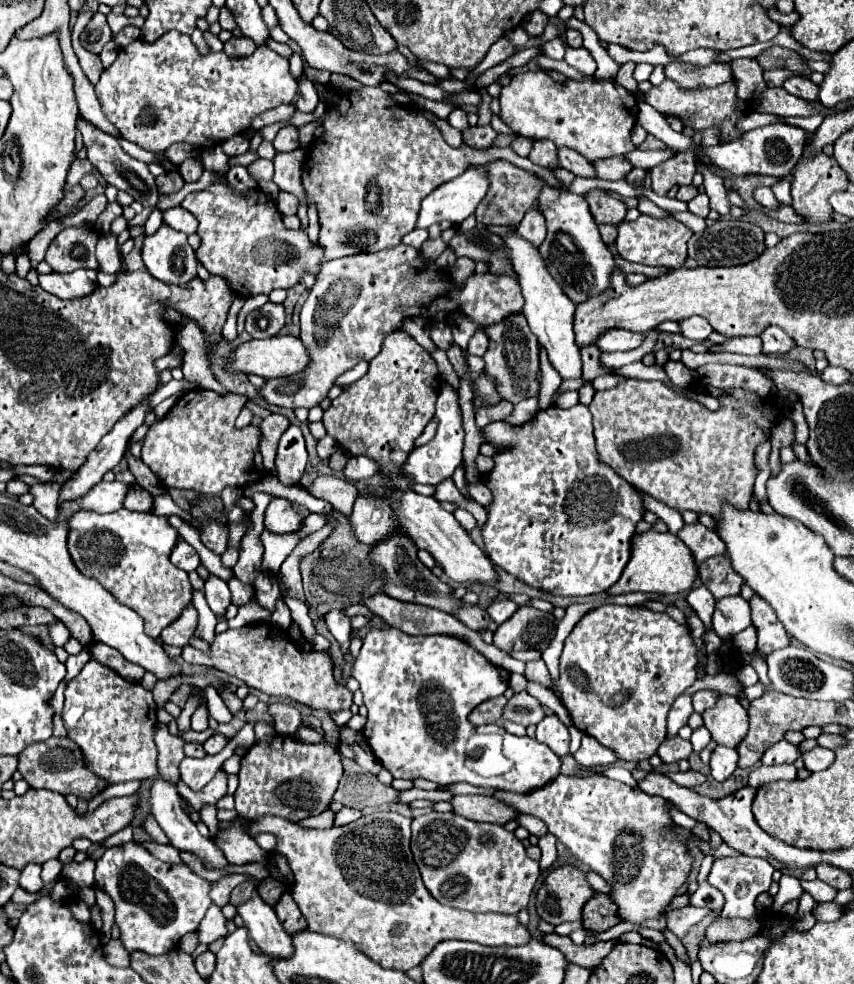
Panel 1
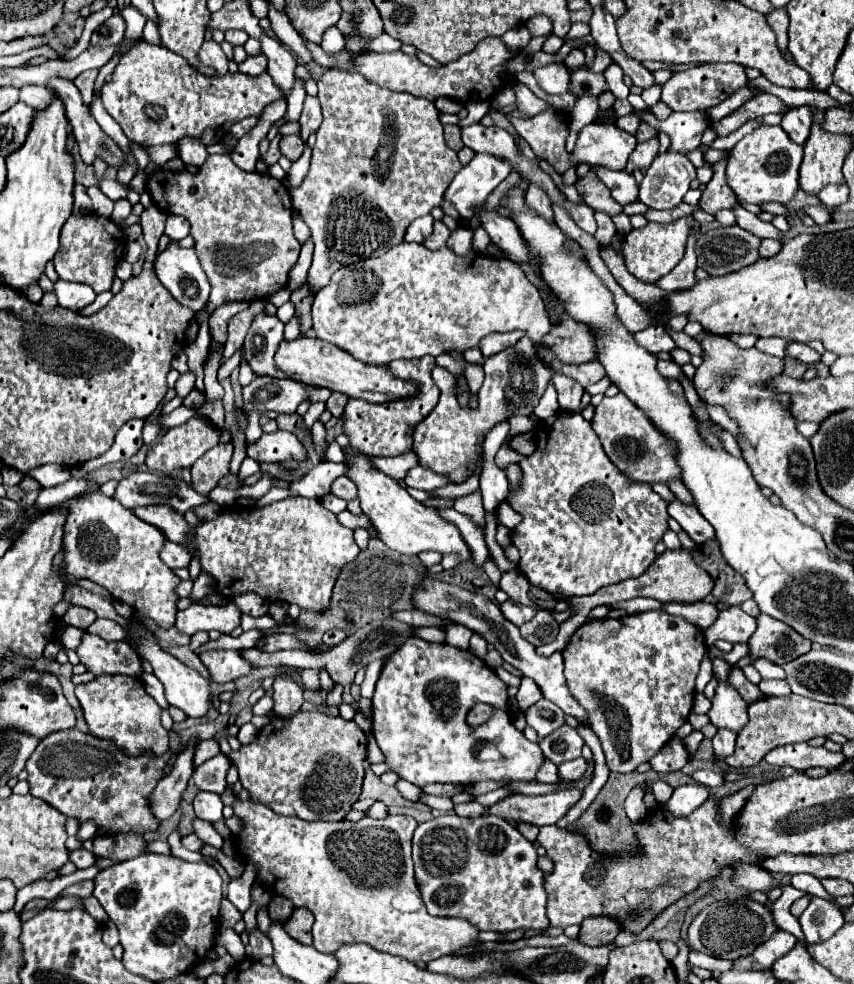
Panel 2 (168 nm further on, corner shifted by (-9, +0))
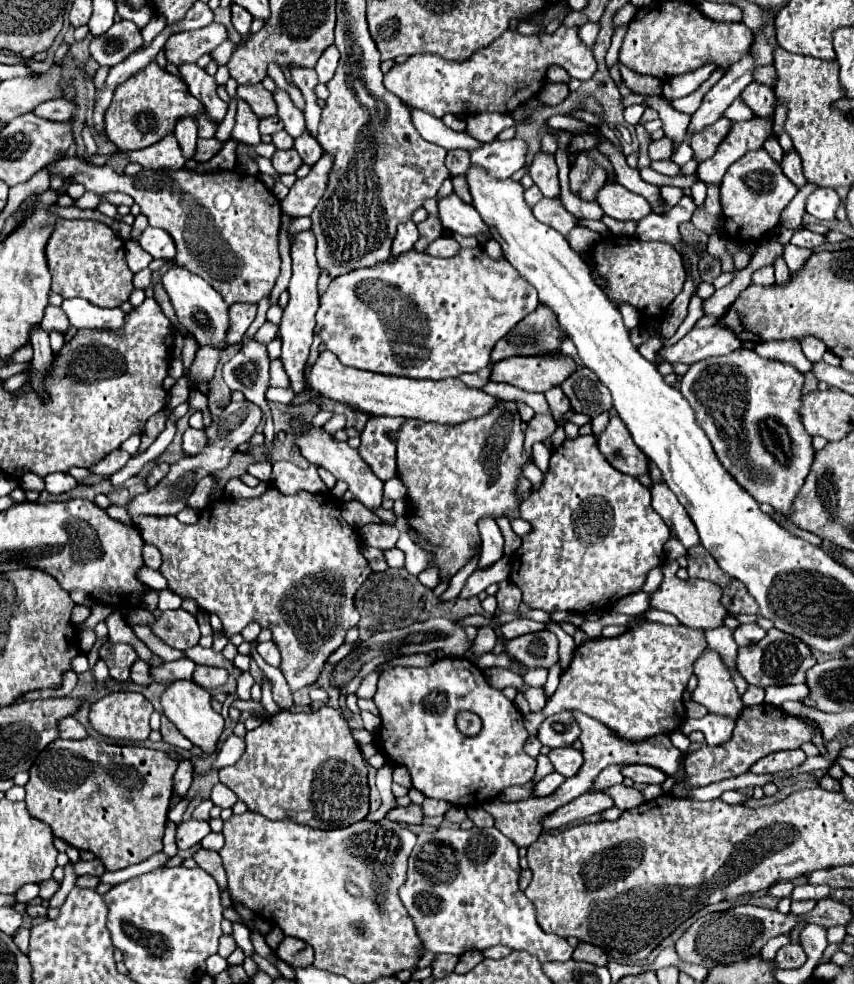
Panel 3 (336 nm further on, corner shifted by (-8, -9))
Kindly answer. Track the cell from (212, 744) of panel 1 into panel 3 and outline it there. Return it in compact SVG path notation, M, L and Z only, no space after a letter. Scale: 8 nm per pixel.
M181 760L177 766L177 772L173 776L173 794L183 798L191 786L191 782L193 782L193 764L189 760Z

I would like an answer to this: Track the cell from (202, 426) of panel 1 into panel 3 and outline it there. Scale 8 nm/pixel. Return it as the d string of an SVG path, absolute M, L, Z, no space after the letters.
M157 464L147 476L147 488L153 488L155 484L159 484L167 476L167 472L169 472L169 464Z

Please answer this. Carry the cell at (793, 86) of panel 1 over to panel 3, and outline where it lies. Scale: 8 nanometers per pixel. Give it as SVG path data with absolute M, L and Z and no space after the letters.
M795 150L783 158L781 166L783 166L783 174L789 176L789 180L795 184L795 188L801 188L803 184L807 184L805 176L801 172L801 158L797 156Z

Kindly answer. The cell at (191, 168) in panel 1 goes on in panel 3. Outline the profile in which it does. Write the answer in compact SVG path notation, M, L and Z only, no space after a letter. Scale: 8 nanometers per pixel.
M181 116L181 120L177 120L177 124L175 124L175 136L181 144L183 156L193 158L195 142L197 142L197 122L195 122L195 118L193 116Z

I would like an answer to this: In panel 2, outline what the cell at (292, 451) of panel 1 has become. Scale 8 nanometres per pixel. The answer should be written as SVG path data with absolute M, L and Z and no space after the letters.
M276 431L270 435L262 435L258 443L246 445L246 453L258 463L278 463L278 461L302 463L308 459L304 443L290 431Z

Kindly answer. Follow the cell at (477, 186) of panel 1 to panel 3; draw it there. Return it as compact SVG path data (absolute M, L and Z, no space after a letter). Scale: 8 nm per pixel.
M513 138L507 142L493 140L475 150L469 150L469 154L473 164L481 164L485 170L495 172L497 178L509 178L523 168L527 150L529 148L523 138Z

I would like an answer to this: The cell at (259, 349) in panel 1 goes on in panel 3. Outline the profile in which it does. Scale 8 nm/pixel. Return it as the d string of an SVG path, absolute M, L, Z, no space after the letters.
M329 350L319 354L315 366L311 368L309 382L313 386L313 392L341 404L353 404L359 410L373 416L401 416L447 426L457 426L471 418L479 418L487 414L491 408L495 408L495 404L499 404L497 396L491 396L477 388L469 388L459 378L433 382L433 380L401 380L393 376L381 376L375 372L361 372L357 368L345 368L337 360L337 356L333 356L333 352Z

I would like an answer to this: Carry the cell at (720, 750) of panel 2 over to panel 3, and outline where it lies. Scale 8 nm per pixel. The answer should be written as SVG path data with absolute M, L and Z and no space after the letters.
M707 712L699 720L687 718L685 726L683 726L683 732L691 734L693 730L699 730L699 732L705 734L705 742L709 746L717 746L717 744L725 744L725 740L729 740L733 728L735 728L735 720L733 718Z

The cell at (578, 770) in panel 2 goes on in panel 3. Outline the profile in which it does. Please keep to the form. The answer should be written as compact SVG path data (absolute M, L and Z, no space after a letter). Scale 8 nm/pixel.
M553 772L553 774L549 774L549 776L545 776L545 778L541 778L541 780L535 782L535 786L533 786L533 796L535 796L535 798L539 798L539 796L549 796L549 794L553 794L563 782L565 782L565 778L563 778L559 772Z

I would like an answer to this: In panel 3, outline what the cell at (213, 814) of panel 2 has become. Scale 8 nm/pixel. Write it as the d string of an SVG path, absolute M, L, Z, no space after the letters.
M193 818L187 820L187 822L179 822L177 824L177 836L175 836L177 848L187 850L187 848L199 844L209 832L211 832L209 822L199 822L199 820L193 820Z

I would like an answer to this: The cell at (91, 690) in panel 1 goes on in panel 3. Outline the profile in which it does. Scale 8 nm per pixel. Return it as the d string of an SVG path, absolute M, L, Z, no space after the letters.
M109 692L91 704L89 720L103 736L141 742L149 738L151 712L151 702L139 692Z

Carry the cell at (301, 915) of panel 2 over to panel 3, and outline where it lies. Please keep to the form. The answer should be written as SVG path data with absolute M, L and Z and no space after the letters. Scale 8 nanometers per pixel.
M283 938L275 954L279 960L287 962L293 968L305 968L313 964L313 948L297 938Z

